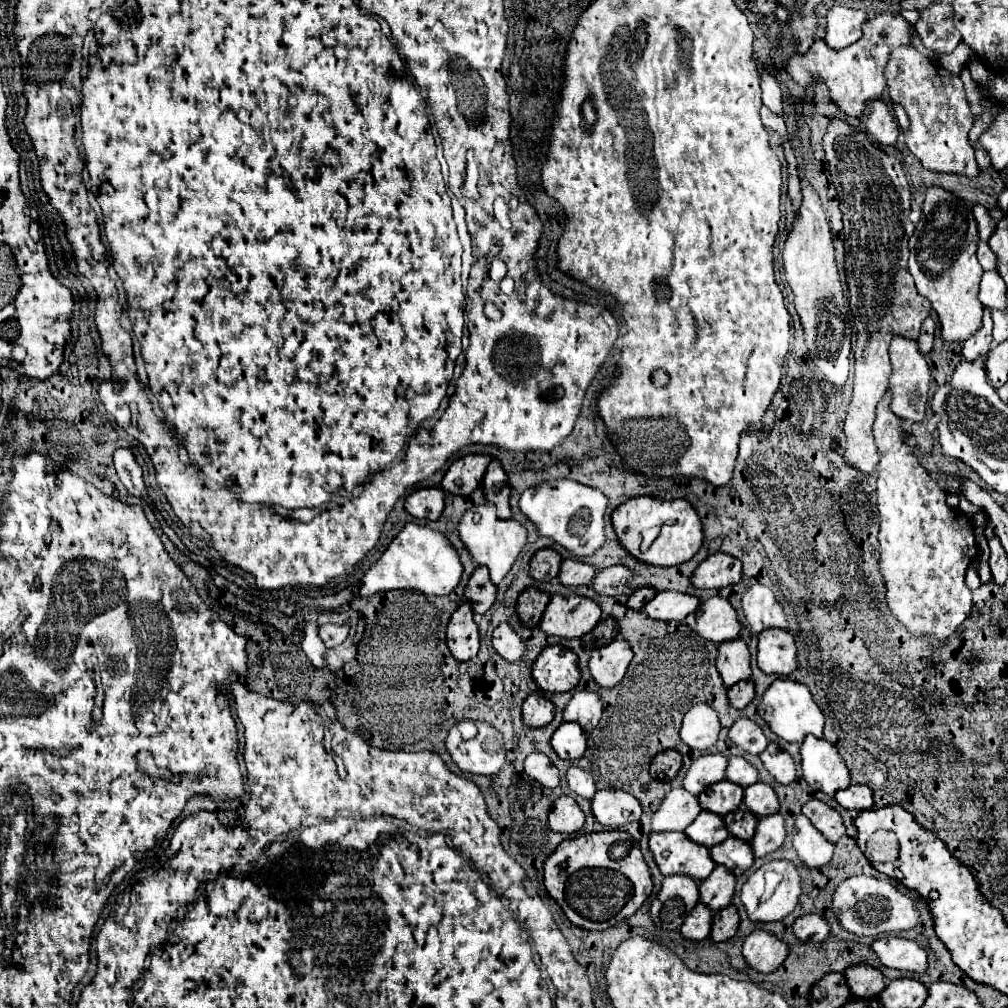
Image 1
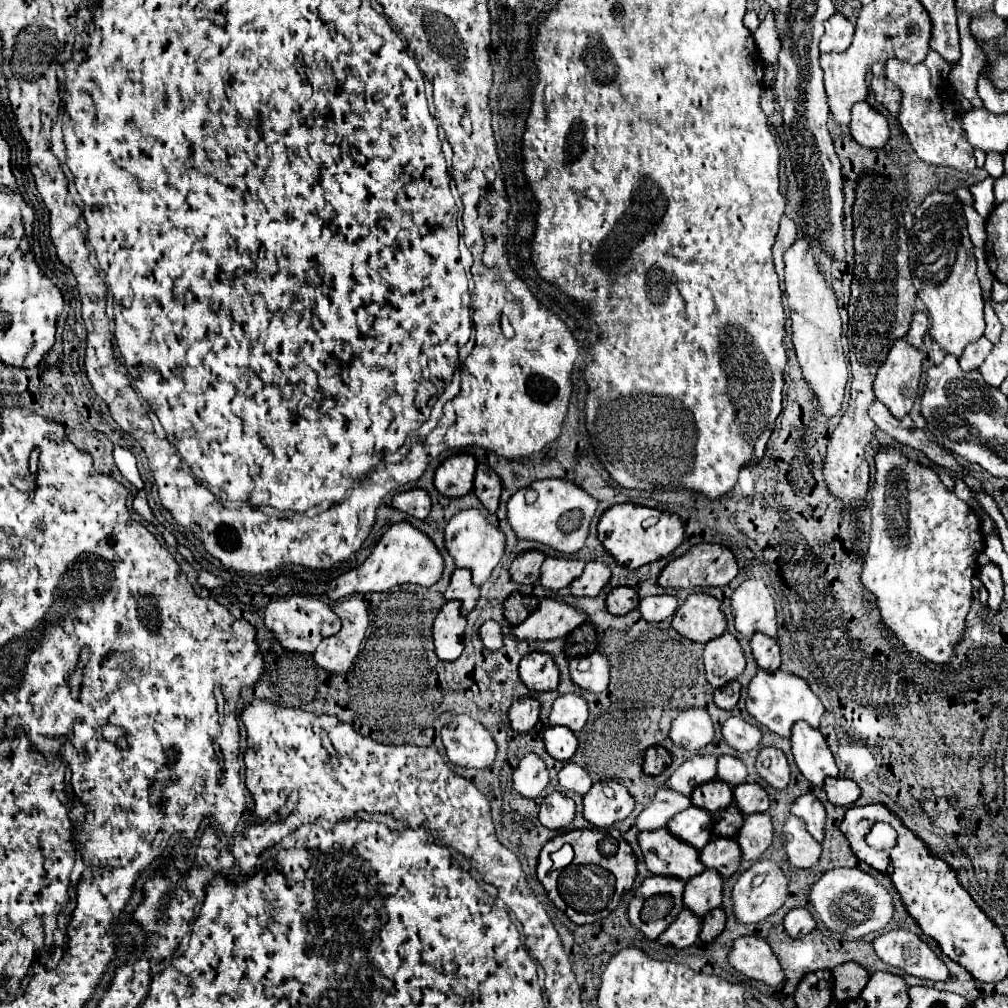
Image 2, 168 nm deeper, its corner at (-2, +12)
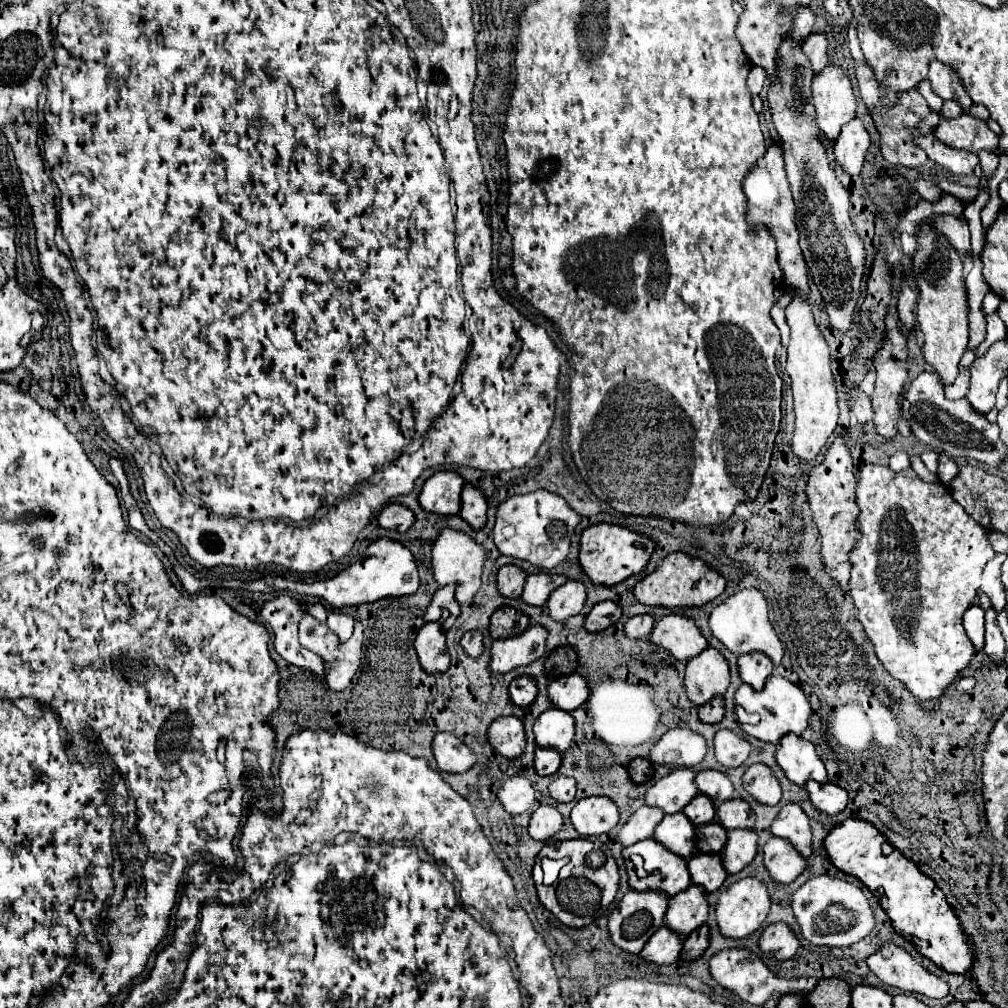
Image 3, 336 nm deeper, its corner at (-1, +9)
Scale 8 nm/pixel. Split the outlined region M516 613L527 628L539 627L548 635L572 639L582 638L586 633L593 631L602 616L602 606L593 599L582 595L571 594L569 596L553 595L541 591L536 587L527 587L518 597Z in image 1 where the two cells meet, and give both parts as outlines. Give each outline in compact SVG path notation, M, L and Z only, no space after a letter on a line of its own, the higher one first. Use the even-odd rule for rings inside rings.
M527 587L522 591L516 604L516 613L527 628L539 627L550 598L550 593L536 587Z
M553 595L539 623L548 635L572 639L593 631L602 616L602 606L582 595Z

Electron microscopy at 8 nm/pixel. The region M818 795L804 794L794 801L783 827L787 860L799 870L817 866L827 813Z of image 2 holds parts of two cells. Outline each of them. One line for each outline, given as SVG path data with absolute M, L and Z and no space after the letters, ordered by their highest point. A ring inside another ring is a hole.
M804 794L794 801L790 811L804 823L809 835L812 835L817 843L821 843L824 839L827 813L818 798L815 794Z
M790 814L783 827L784 849L787 860L799 870L808 870L817 866L821 854L821 843L809 835L804 823Z

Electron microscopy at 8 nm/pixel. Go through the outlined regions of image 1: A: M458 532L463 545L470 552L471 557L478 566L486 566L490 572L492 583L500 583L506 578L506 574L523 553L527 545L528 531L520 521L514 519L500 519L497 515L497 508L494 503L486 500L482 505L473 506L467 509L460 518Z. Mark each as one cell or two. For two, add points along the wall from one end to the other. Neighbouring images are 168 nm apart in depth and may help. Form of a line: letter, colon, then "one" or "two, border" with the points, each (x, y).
A: one

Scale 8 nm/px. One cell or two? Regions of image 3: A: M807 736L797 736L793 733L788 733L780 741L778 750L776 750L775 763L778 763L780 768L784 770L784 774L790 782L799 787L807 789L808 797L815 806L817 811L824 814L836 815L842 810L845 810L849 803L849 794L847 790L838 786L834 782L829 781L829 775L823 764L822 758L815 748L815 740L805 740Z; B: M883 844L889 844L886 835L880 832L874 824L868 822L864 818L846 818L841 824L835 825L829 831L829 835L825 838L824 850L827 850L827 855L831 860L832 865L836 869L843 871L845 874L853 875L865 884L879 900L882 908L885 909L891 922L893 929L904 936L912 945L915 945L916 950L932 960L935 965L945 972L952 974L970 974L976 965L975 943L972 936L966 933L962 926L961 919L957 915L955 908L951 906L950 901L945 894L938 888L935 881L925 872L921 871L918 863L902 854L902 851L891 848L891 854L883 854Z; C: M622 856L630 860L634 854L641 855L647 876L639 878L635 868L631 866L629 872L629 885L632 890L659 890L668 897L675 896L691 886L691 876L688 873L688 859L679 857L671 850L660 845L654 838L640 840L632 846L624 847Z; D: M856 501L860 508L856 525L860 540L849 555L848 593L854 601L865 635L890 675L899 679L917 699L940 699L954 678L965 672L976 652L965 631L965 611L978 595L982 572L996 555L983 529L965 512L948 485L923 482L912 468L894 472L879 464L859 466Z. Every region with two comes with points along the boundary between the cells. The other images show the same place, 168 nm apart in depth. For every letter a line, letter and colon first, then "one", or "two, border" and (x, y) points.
A: two, border (828, 781), (821, 782), (809, 779), (804, 786)
B: one
C: one
D: one

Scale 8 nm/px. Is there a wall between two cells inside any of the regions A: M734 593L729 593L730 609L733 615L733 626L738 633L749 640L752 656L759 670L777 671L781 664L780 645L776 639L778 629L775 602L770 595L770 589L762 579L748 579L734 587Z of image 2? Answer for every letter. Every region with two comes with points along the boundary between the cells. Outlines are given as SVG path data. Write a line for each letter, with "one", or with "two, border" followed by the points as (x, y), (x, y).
A: two, border (749, 638), (755, 632), (775, 638)

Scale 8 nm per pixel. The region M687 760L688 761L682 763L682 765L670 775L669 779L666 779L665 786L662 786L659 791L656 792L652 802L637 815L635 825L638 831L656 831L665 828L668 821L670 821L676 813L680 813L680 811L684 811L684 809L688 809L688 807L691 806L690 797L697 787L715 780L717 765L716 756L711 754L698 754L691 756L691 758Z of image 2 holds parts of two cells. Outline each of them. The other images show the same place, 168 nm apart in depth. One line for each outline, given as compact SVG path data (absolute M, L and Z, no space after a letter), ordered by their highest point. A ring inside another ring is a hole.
M698 754L687 760L666 779L665 788L691 797L697 787L715 780L717 757Z
M662 786L652 802L637 815L635 825L638 831L656 831L665 828L676 813L691 806L690 797L667 790Z

